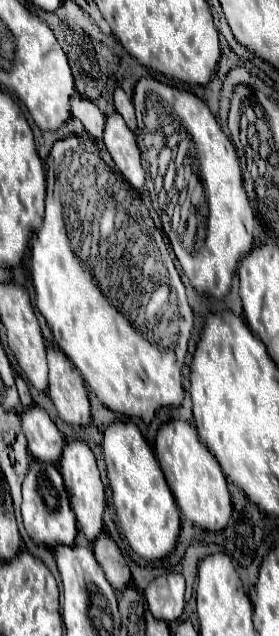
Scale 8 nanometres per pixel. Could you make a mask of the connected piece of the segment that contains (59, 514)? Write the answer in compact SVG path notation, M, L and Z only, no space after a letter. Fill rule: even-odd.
M34 460L26 478L24 478L24 484L22 484L22 522L24 522L24 528L30 536L30 540L38 546L46 546L50 550L54 550L56 546L72 546L74 544L74 538L76 538L76 516L70 508L70 502L68 502L68 494L66 494L66 488L64 488L64 482L62 482L62 474L58 472L56 466L52 464L44 464L44 462L38 462ZM40 474L46 474L48 476L48 482L56 488L56 506L48 506L46 500L38 494L38 488L36 488L36 480Z

